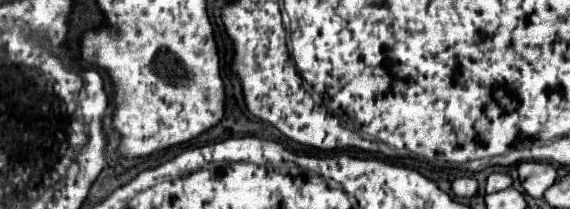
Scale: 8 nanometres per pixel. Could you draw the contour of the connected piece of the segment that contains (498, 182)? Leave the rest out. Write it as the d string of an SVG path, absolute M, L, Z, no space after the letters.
M492 172L486 180L486 192L506 190L510 184L512 184L512 178L506 172Z

